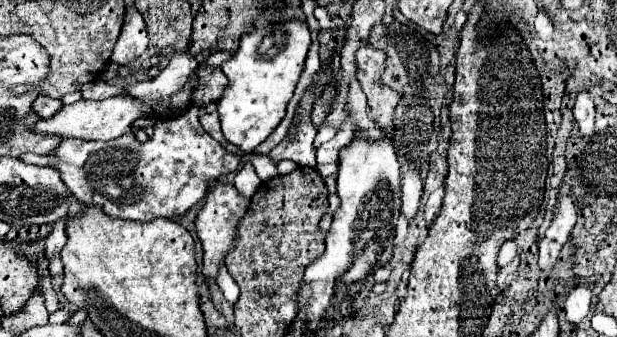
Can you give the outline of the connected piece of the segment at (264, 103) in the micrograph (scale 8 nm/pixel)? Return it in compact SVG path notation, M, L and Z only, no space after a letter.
M286 21L272 29L256 29L240 39L240 47L232 57L232 63L236 63L236 91L232 91L232 101L222 97L220 121L224 137L244 153L250 155L282 121L304 69L308 47L310 31L302 21Z

